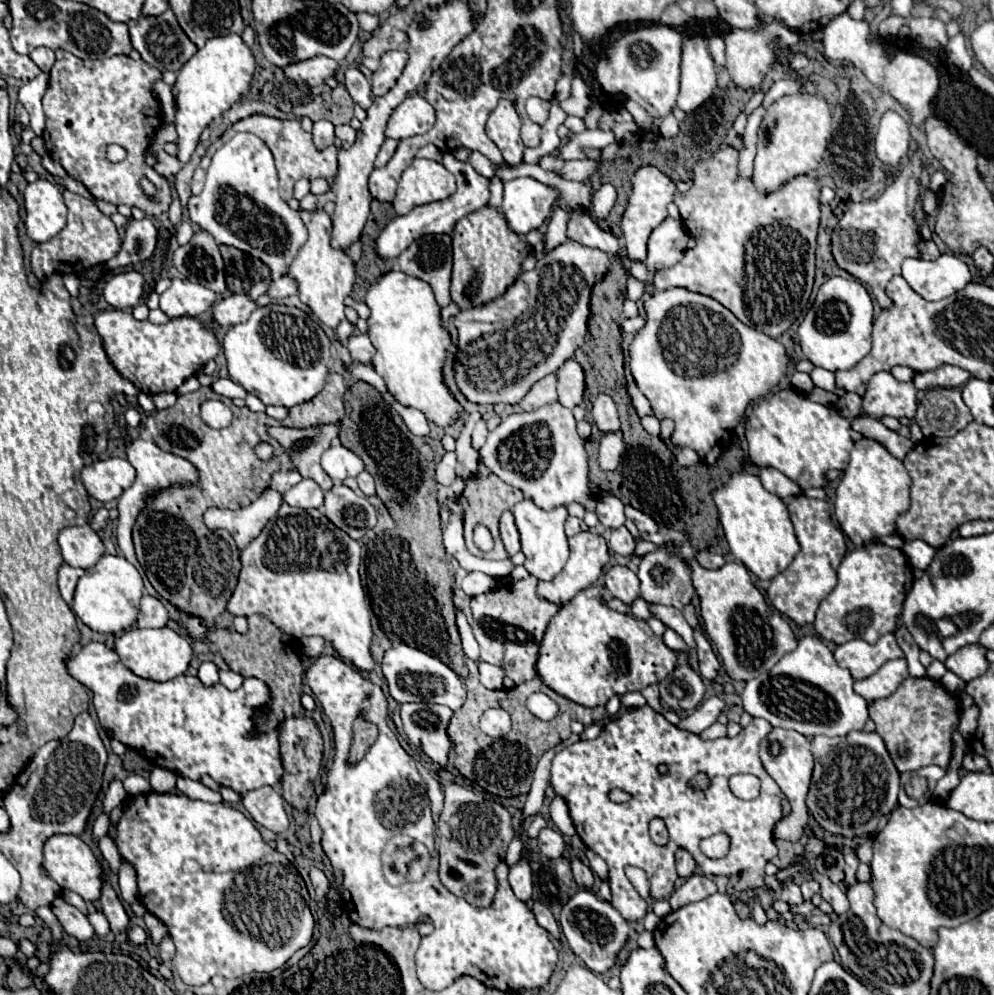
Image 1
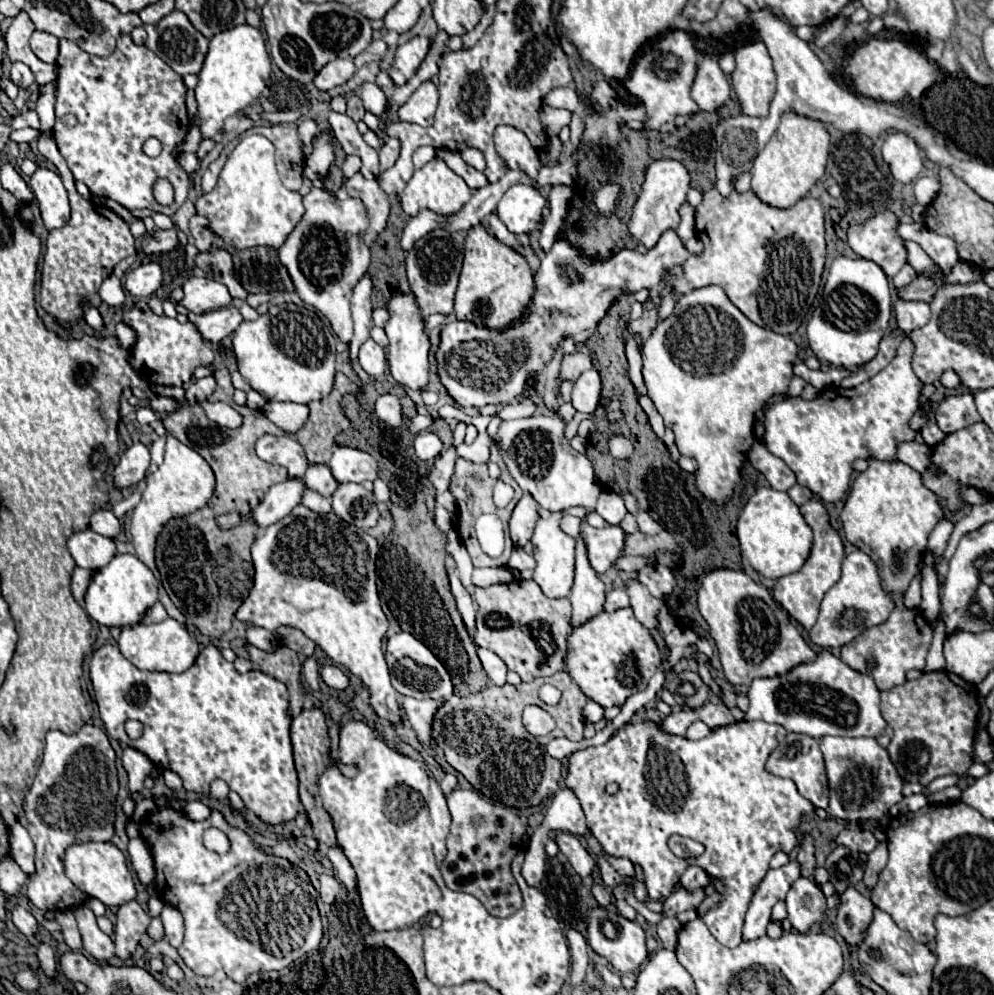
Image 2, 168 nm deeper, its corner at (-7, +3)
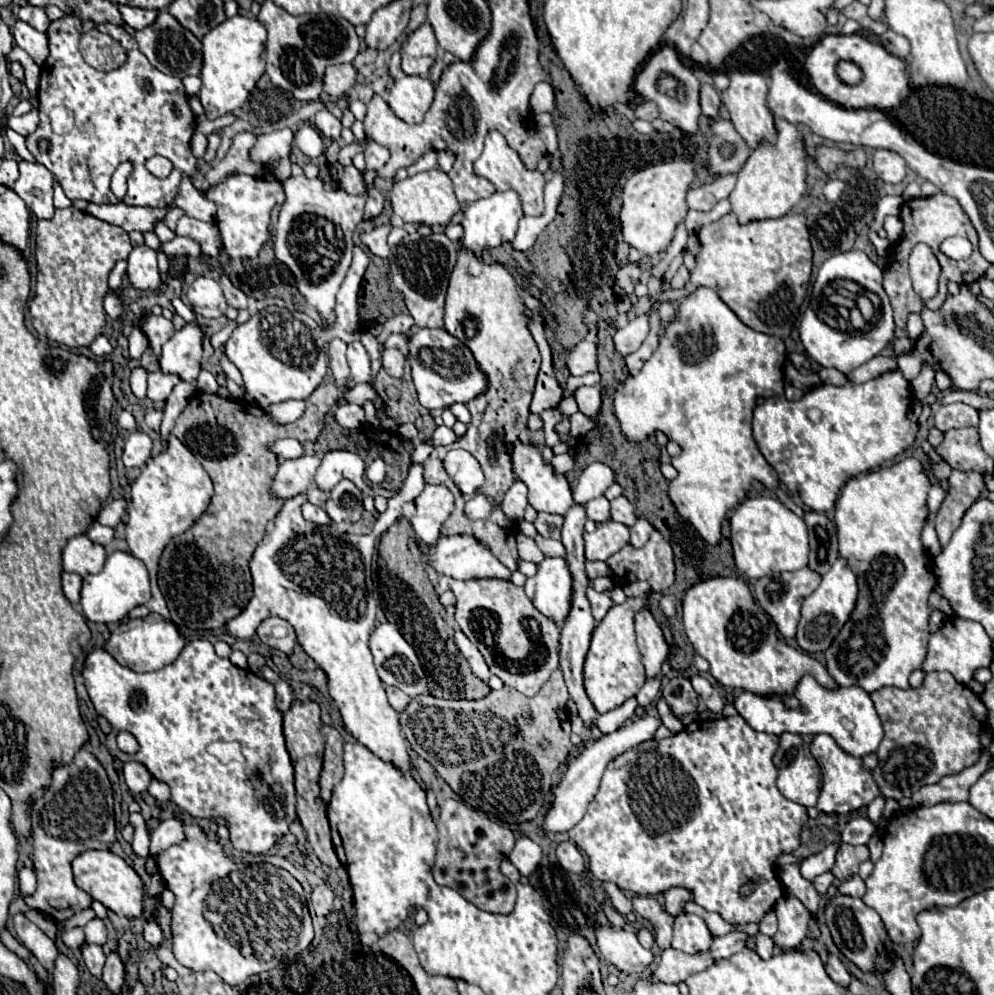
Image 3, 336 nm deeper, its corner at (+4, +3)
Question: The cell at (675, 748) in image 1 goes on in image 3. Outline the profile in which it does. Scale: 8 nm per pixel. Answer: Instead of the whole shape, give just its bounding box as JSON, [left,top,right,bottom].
[568,716,808,924]

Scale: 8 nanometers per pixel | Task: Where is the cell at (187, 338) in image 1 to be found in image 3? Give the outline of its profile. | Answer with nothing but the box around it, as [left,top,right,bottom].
[140,316,174,356]

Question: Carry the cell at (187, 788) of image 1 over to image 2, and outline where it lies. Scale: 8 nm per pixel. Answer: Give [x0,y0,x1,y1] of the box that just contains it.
[185,800,209,820]

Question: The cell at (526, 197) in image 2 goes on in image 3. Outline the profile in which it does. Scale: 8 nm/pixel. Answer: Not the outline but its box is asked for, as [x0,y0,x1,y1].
[458,190,522,256]

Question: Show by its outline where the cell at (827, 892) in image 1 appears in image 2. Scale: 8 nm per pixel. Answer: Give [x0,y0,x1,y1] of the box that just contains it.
[837,886,871,944]

